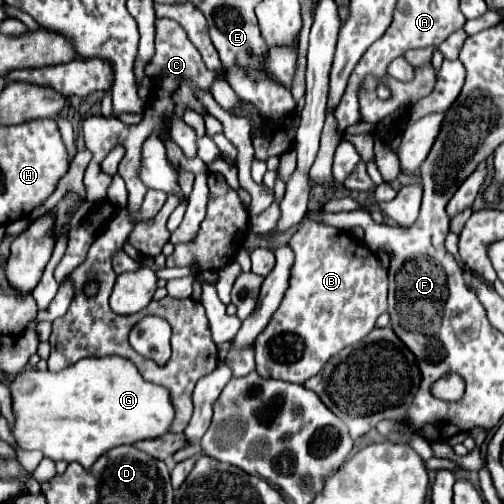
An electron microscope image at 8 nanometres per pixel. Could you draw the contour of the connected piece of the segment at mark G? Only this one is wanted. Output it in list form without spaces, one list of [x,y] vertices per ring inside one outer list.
[[[119,356],[85,358],[73,364],[69,370],[61,370],[57,374],[49,370],[41,372],[27,368],[21,374],[13,376],[9,390],[15,414],[15,422],[11,426],[15,444],[21,450],[39,450],[43,452],[43,456],[55,462],[79,462],[83,468],[91,468],[91,464],[101,454],[105,454],[105,450],[111,450],[121,444],[135,444],[137,440],[145,438],[163,436],[175,418],[169,392],[163,386],[143,380],[139,370]]]

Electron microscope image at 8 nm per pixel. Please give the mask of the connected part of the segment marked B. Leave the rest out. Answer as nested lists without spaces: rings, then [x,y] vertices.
[[[305,220],[289,246],[295,252],[291,286],[253,348],[263,378],[303,384],[333,354],[375,328],[375,320],[387,310],[387,270],[361,240],[313,220]]]

